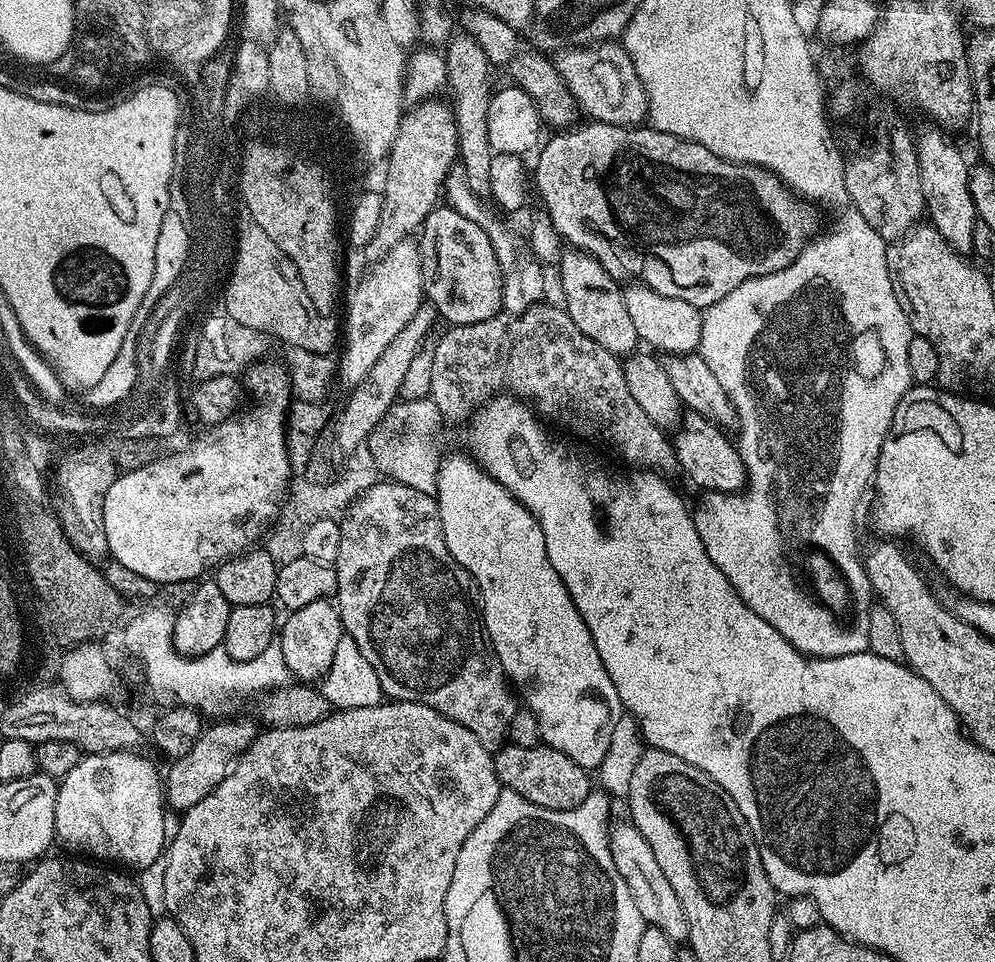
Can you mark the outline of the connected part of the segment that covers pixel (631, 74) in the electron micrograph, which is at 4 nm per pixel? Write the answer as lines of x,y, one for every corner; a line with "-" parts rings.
597,42
575,50
564,50
560,57
555,57
554,69
562,78
562,82
570,90
576,100
576,107
585,117
591,118
598,124
613,124
623,128
640,126
645,123
648,115
648,95
634,70
634,62
623,46
616,42

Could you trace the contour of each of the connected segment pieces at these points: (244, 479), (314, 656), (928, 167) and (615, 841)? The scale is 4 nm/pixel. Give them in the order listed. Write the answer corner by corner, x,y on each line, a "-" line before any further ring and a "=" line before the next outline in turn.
260,362
255,366
247,369
249,393
256,392
256,400
254,396
255,406
249,411
249,417
239,420
237,424
223,424
220,432
216,432
213,436
207,436
204,440
196,443
196,448
187,448
182,450
181,456
171,455
170,458
164,459
164,464
155,464
150,462
150,466
142,466
133,472
125,472
117,475
109,490
104,497
104,514
105,514
105,534
106,542
109,544
111,559
122,562
122,566
127,566
129,570
134,570
134,574
142,574
142,578
150,578
154,583
161,586
167,584
176,584
179,580
192,580
203,577
204,571
215,569
217,565
225,560
230,560
234,556
239,556
241,551
249,547
249,539
253,536
254,530
260,529
260,523
267,520
273,523
279,517
280,510
276,506
278,498
278,490
284,487
284,476
288,475
291,468
291,462
288,459
286,431
286,413
289,411
290,403
290,385
289,373
282,370
279,372
274,365
268,366
266,363
=
325,598
310,602
310,606
291,609
285,616
288,617
285,620
283,617
278,628
278,643
289,673
300,682
319,681
334,662
338,642
346,635
339,607
331,599
=
928,126
932,128
924,128
920,133
915,133
914,143
916,145
916,157
918,158
918,166
920,167
920,177
922,178
922,198
924,199
924,211
931,227
938,230
938,234
942,234
942,238
946,238
946,242
950,242
950,246
955,252
968,254
972,252
972,239
974,238
974,226
978,219
976,207
972,201
970,194
970,164
964,161
964,156
943,136
941,129
936,126
=
625,822
625,824
611,825
610,843
616,875
622,877
630,894
634,894
634,906
638,906
638,914
642,914
645,925
662,930
662,934
666,934
666,938
670,938
673,942
687,941
686,910
682,910
682,902
678,902
678,894
674,894
666,874
662,874
662,866
658,866
658,858
654,858
654,850
650,850
650,842
642,838
635,824

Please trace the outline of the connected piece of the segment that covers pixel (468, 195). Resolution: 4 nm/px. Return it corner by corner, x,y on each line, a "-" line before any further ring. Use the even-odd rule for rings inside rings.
454,168
448,173
445,180
444,198
449,207
479,225
482,230
486,231
487,237
490,238
495,257
498,258
499,272
503,274
503,311
510,313
512,316
517,316
533,305
541,303
545,299
543,265
534,258
523,239
521,242
500,219
492,214
493,209
472,192
472,188
468,184
467,174
463,169

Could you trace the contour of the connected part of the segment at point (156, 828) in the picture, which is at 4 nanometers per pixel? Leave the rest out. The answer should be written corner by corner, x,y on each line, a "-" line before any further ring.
136,750
88,754
74,766
74,770
70,770
70,774
63,776
56,790
59,843
81,848
89,852
84,854
104,862
117,860
125,864
120,865
125,869
149,868
165,855
166,801
162,776
140,754

